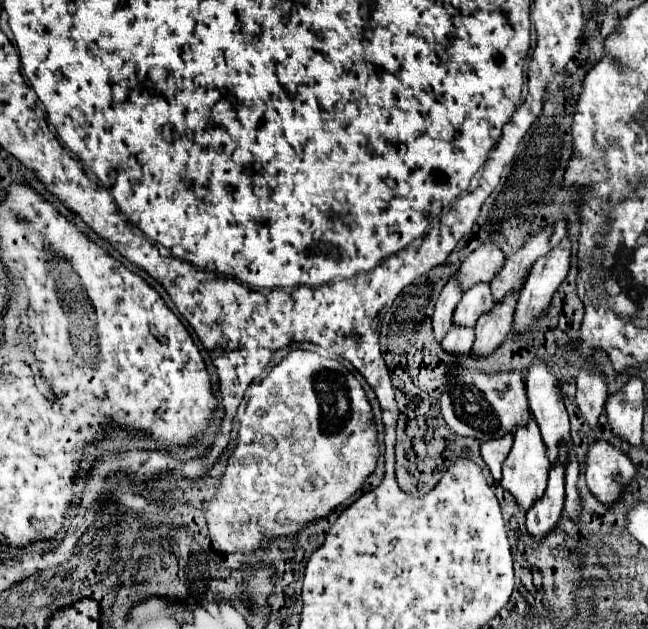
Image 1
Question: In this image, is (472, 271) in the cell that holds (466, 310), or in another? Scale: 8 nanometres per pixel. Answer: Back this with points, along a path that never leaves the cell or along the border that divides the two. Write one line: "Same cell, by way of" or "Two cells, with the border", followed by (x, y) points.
Two cells, with the border (463, 293), (466, 292), (466, 290), (471, 290), (472, 286), (475, 286), (479, 283), (486, 283), (490, 285)

